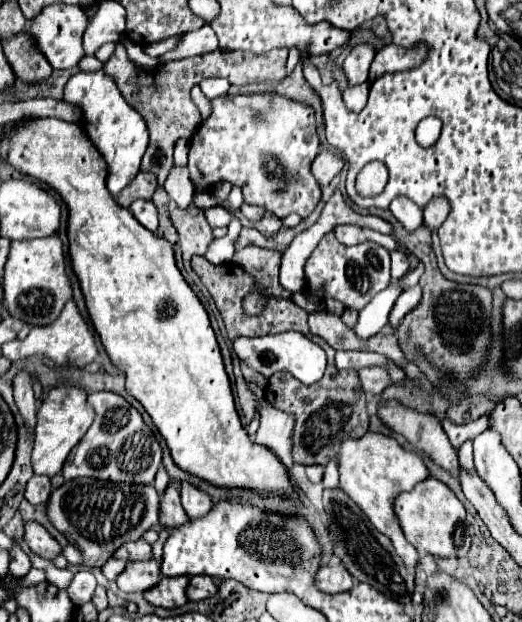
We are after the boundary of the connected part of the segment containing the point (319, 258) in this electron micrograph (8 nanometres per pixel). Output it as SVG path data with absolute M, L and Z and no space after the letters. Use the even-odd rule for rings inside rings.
M328 232L308 258L304 270L310 288L318 288L320 284L324 284L326 298L338 298L344 306L362 310L362 306L368 304L374 294L378 294L390 284L390 254L376 242L360 242L354 246L346 246L336 240L334 232Z

